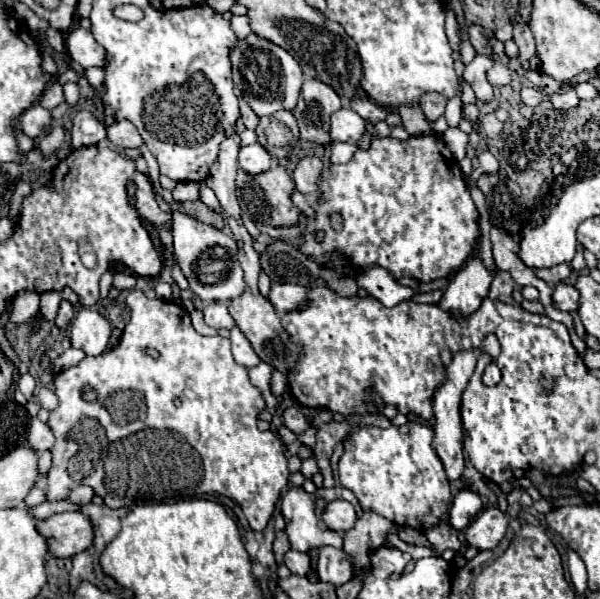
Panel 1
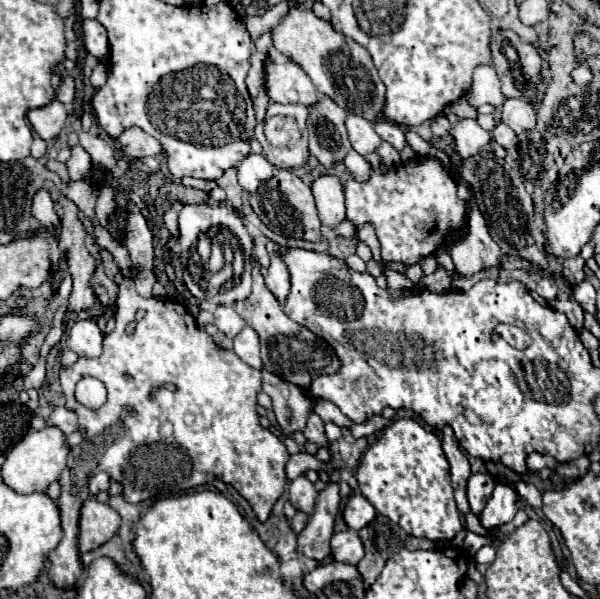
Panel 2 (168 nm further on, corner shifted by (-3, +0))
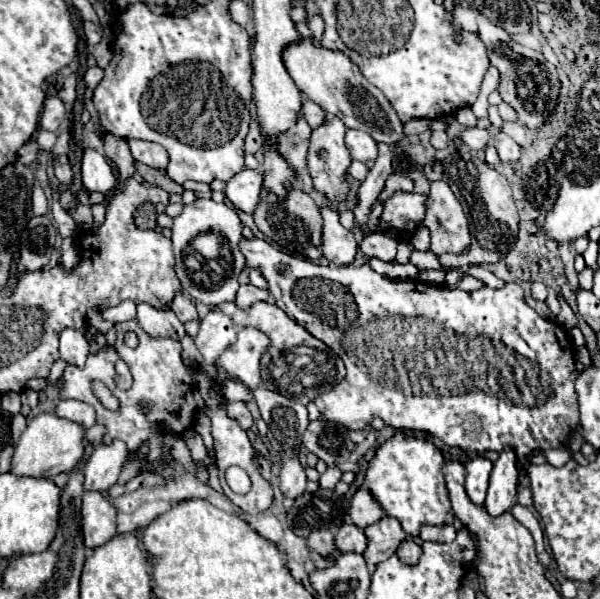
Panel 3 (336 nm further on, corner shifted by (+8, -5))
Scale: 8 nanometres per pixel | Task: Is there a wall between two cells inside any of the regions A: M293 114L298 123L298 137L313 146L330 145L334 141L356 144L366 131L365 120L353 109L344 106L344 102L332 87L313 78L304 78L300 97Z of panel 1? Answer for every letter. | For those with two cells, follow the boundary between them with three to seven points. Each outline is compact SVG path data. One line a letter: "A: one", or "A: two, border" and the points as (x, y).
A: two, border (343, 105), (329, 118), (329, 134), (333, 141)

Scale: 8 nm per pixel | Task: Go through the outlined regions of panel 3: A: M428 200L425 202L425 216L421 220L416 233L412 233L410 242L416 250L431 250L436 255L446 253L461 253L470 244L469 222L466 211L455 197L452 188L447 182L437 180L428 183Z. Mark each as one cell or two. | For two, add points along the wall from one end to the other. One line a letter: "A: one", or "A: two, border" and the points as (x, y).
A: two, border (420, 227), (423, 226), (428, 230), (430, 248)

